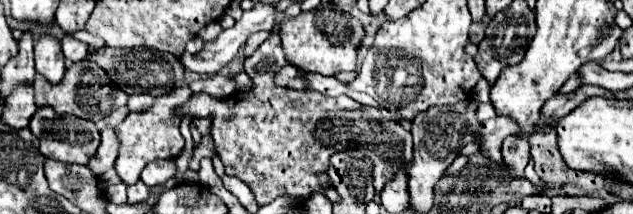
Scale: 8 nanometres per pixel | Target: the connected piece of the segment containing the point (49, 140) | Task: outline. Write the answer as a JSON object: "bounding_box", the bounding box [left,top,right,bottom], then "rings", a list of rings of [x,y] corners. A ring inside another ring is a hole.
{"bounding_box":[30,107,100,165],"rings":[[[40,107],[34,113],[32,121],[30,121],[30,129],[40,141],[40,153],[48,159],[56,159],[56,161],[64,161],[64,163],[84,163],[86,165],[94,157],[94,153],[100,145],[100,131],[88,119],[80,119],[80,117],[72,117],[72,115],[56,117],[54,109]]]}

